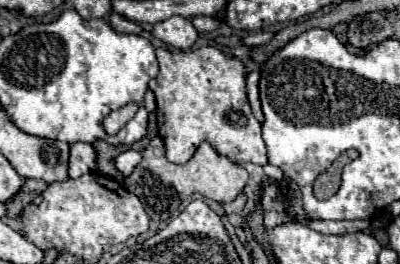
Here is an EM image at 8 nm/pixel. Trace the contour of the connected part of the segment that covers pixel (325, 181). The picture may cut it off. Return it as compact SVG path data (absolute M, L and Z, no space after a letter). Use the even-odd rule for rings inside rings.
M349 149L343 152L327 171L318 176L313 186L316 198L323 200L333 196L341 185L342 167L357 157L358 152L354 149Z

